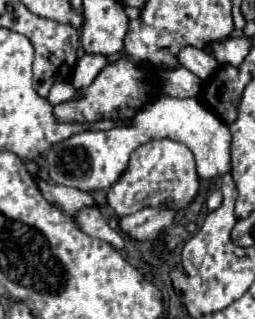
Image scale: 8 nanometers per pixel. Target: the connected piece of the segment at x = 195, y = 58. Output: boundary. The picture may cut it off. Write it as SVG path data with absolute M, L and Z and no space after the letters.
M183 48L183 52L179 52L179 62L183 68L193 72L201 80L207 80L219 68L219 64L213 56L209 56L203 50L197 50L197 48Z

